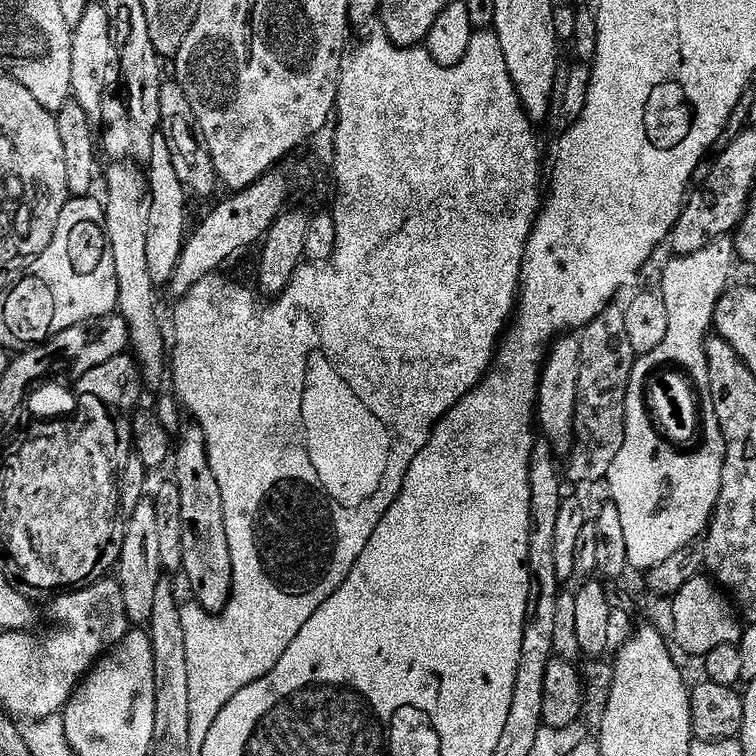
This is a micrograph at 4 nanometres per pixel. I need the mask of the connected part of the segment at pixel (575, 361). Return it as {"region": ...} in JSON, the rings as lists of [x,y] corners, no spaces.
{"region":[[[564,334],[559,337],[553,343],[540,372],[540,386],[538,389],[538,424],[544,427],[545,432],[548,434],[546,436],[547,443],[551,444],[555,455],[560,458],[567,457],[572,450],[572,441],[576,438],[576,403],[578,402],[578,378],[580,377],[580,371],[582,370],[582,354],[580,353],[580,337],[576,334]]]}

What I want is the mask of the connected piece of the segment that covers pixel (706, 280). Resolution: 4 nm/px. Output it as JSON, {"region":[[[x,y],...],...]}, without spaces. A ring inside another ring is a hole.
{"region":[[[725,238],[702,246],[702,250],[676,254],[671,258],[673,260],[664,268],[665,290],[663,289],[666,293],[664,296],[666,310],[670,314],[670,330],[666,330],[666,342],[662,342],[658,350],[650,350],[650,354],[637,359],[632,371],[632,383],[635,385],[642,382],[647,368],[650,368],[652,364],[658,364],[660,360],[677,359],[684,360],[684,364],[688,364],[688,368],[696,372],[696,380],[700,380],[700,388],[704,388],[704,384],[712,384],[704,346],[706,337],[714,324],[717,301],[715,295],[704,296],[704,292],[723,294],[729,291],[728,279],[732,276],[732,263],[737,263],[738,260],[736,245],[731,239]]]}

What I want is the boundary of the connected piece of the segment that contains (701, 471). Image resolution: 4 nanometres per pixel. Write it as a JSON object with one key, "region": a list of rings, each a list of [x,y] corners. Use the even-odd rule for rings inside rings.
{"region":[[[708,420],[708,428],[712,440],[708,440],[704,456],[688,456],[688,460],[684,460],[684,456],[676,456],[676,452],[668,452],[668,448],[662,448],[658,438],[654,436],[626,436],[622,442],[622,450],[618,450],[614,466],[610,466],[607,483],[612,484],[611,503],[616,504],[618,514],[622,514],[622,531],[626,534],[626,554],[633,569],[652,569],[673,557],[678,550],[695,545],[707,533],[712,513],[720,501],[726,447],[720,420]]]}

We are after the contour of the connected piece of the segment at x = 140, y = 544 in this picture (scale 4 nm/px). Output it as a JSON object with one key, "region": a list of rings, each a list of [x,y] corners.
{"region":[[[148,498],[140,499],[127,519],[128,529],[123,529],[122,539],[118,544],[118,579],[129,623],[133,627],[143,627],[152,621],[154,597],[162,583],[162,546],[158,546],[158,514],[155,503]]]}

